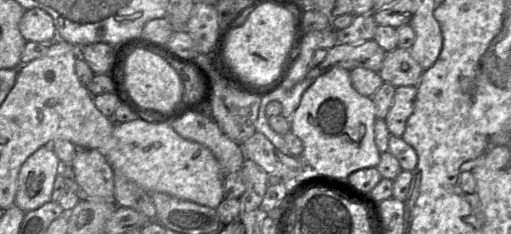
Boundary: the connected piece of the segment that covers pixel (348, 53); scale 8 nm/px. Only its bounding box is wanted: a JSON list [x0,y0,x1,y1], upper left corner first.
[305,39,386,79]

